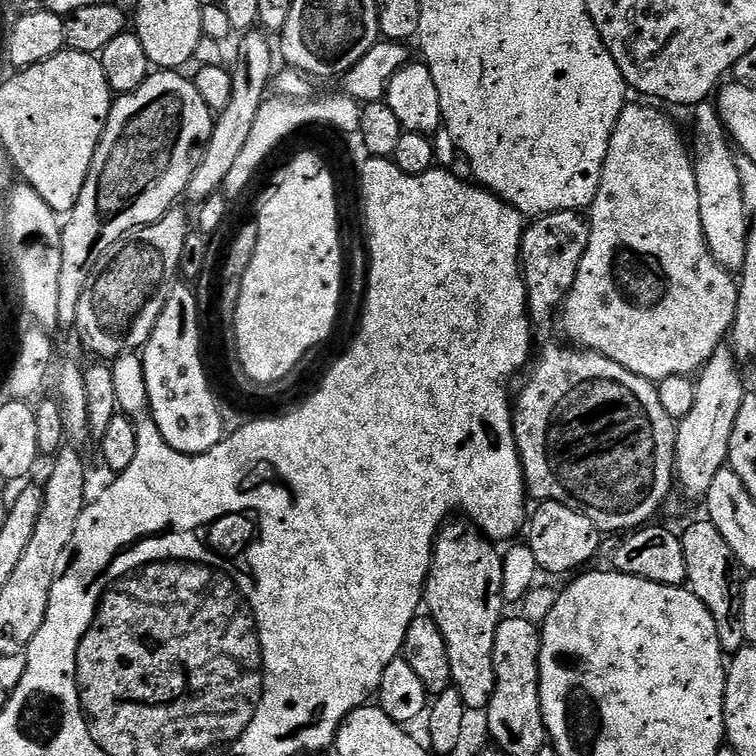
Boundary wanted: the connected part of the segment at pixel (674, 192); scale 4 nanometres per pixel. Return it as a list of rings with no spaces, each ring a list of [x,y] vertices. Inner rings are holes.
[[[625,103],[622,114],[614,126],[614,134],[610,138],[610,150],[606,154],[606,162],[602,170],[602,178],[598,186],[598,194],[590,209],[590,242],[586,246],[586,254],[578,266],[578,278],[574,278],[574,286],[568,292],[562,305],[564,312],[564,332],[573,345],[584,350],[600,352],[606,358],[618,362],[626,370],[638,374],[642,378],[659,382],[672,375],[691,377],[699,373],[708,359],[729,339],[734,310],[738,310],[740,290],[733,273],[727,272],[710,254],[710,246],[706,242],[706,234],[702,230],[702,210],[698,206],[698,186],[696,185],[696,166],[690,155],[690,148],[684,145],[676,124],[664,112],[656,108],[647,108],[644,104]]]

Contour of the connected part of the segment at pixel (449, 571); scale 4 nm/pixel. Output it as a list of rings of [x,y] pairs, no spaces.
[[[445,523],[432,545],[432,565],[428,571],[428,580],[424,583],[423,603],[426,605],[427,615],[432,616],[434,622],[442,632],[446,642],[446,651],[450,660],[451,687],[457,688],[462,694],[465,709],[483,713],[488,707],[490,698],[496,693],[496,679],[494,678],[494,634],[498,634],[500,621],[505,619],[506,605],[502,594],[502,562],[501,549],[489,540],[475,524]]]

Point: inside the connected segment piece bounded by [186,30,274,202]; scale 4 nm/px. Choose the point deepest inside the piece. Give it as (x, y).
(253, 74)

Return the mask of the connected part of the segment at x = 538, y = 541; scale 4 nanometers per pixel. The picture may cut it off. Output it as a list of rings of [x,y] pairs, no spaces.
[[[546,500],[537,503],[535,507],[536,513],[533,516],[531,513],[526,524],[526,543],[530,550],[534,550],[534,558],[538,558],[541,573],[564,576],[567,572],[575,573],[588,566],[583,564],[588,564],[595,558],[602,539],[602,533],[596,523],[586,518],[586,514],[582,514],[579,508],[571,508],[569,504],[562,502]]]

